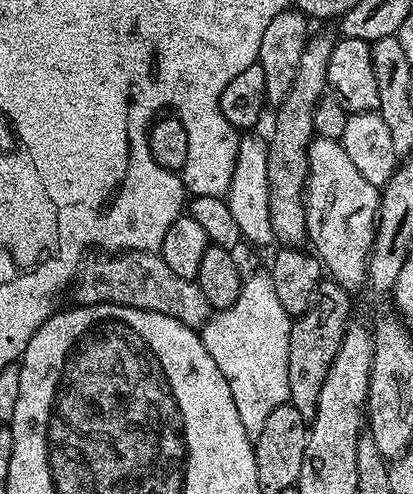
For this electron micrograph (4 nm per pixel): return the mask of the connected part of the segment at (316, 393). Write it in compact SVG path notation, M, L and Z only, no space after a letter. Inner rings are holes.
M323 281L311 300L311 308L304 315L298 316L291 324L289 333L289 400L291 406L310 421L317 409L317 397L321 397L321 387L325 385L325 375L337 349L347 332L347 324L352 322L352 296L337 282Z

